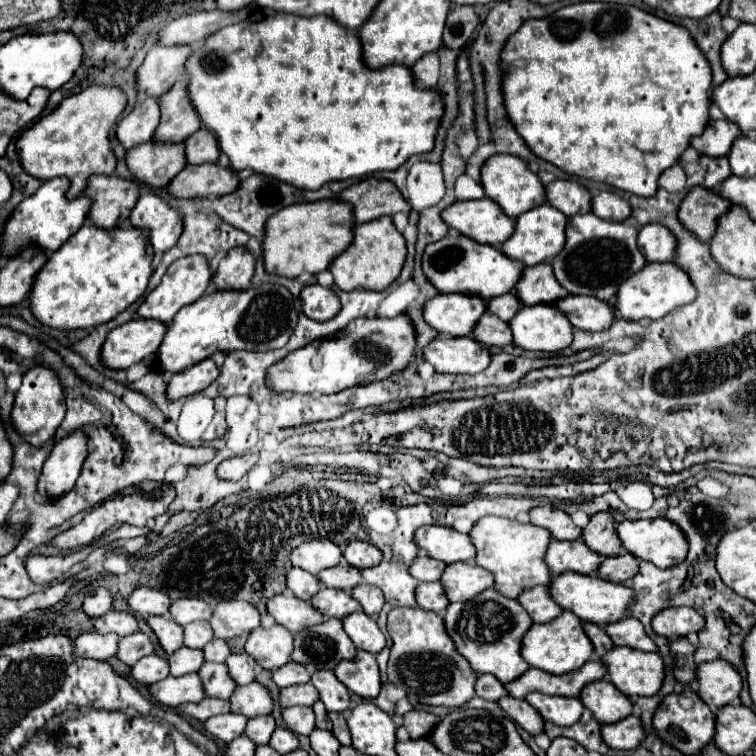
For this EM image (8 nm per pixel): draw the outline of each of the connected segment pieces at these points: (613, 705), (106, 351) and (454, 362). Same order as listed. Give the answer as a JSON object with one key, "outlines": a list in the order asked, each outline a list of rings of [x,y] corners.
{"outlines":[[[[608,679],[588,683],[580,693],[580,701],[594,713],[594,719],[602,725],[616,723],[632,715],[632,701],[620,693]]],[[[132,319],[112,329],[102,345],[100,361],[106,369],[128,369],[156,353],[164,337],[164,323],[152,319]]],[[[442,337],[422,349],[422,359],[438,373],[480,373],[490,363],[490,351],[472,337]]]]}

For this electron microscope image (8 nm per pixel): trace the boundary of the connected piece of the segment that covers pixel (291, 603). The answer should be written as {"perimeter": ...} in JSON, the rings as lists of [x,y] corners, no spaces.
{"perimeter":[[[282,593],[268,601],[268,613],[276,623],[288,627],[292,633],[324,623],[324,615],[308,601],[298,599],[294,593]]]}

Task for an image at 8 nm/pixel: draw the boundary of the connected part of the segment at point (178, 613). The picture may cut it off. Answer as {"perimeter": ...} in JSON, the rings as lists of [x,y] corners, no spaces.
{"perimeter":[[[176,599],[170,607],[170,617],[178,623],[178,625],[188,625],[192,621],[198,619],[210,619],[212,617],[212,607],[202,601],[202,599]]]}

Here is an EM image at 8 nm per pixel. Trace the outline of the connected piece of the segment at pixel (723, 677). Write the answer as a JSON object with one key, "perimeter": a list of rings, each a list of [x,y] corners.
{"perimeter":[[[724,659],[700,663],[698,681],[700,681],[698,695],[710,709],[728,705],[732,699],[740,695],[742,689],[740,673],[734,669],[734,665],[730,665]]]}

